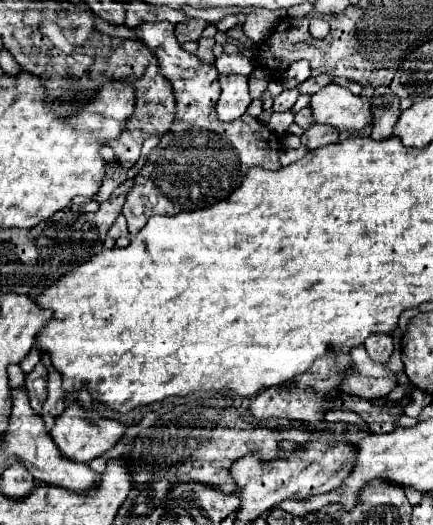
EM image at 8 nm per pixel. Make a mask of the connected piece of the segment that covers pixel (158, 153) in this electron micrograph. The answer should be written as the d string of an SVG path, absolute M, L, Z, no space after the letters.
M168 21L146 22L134 29L136 35L146 43L160 61L160 71L164 77L172 83L174 95L176 95L176 117L172 123L172 129L160 139L160 145L150 151L146 165L136 175L136 183L132 191L126 197L126 205L122 209L122 215L128 221L130 235L136 235L144 225L146 219L152 215L178 215L180 211L194 211L208 207L212 203L222 201L228 197L246 175L246 167L262 165L264 169L280 169L278 161L278 143L276 137L264 135L264 131L246 131L246 115L236 119L234 123L224 123L218 119L215 104L220 95L218 82L219 74L214 65L202 63L198 57L182 49L180 43L174 37L174 25Z

